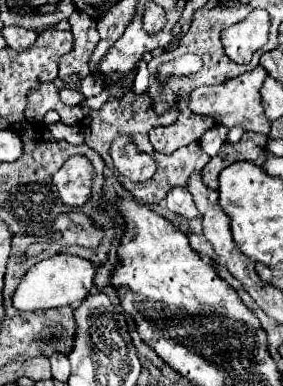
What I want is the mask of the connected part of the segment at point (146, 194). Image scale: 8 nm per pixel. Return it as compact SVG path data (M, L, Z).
M200 142L188 144L170 156L158 156L156 174L140 184L122 180L132 196L144 204L158 204L166 198L166 192L174 186L186 186L188 176L194 170L202 170L210 162L210 156L200 148Z

